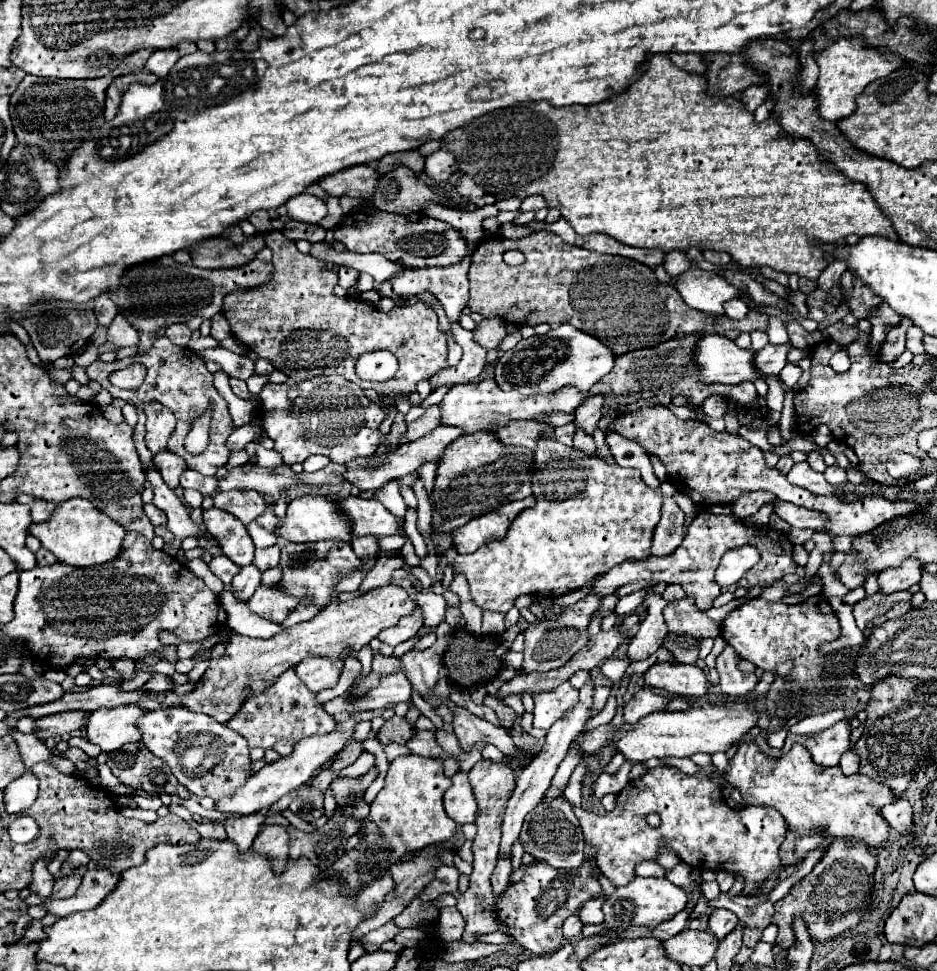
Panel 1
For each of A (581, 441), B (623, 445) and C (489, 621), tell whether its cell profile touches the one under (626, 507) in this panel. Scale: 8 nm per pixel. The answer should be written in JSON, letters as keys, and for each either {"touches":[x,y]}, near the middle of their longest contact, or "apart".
{"A":{"touches":[583,450]},"B":{"touches":[640,474]},"C":{"touches":[493,611]}}

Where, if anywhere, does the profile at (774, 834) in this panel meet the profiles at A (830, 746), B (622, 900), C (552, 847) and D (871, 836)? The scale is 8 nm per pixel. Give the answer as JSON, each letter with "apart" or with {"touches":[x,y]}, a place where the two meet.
{"A":"apart","B":{"touches":[628,883]},"C":{"touches":[579,824]},"D":{"touches":[786,826]}}

